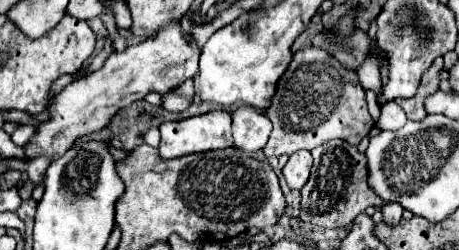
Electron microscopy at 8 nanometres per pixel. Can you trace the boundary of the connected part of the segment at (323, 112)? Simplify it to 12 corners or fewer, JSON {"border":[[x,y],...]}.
{"border":[[294,54],[266,116],[266,158],[374,128],[356,72]]}

